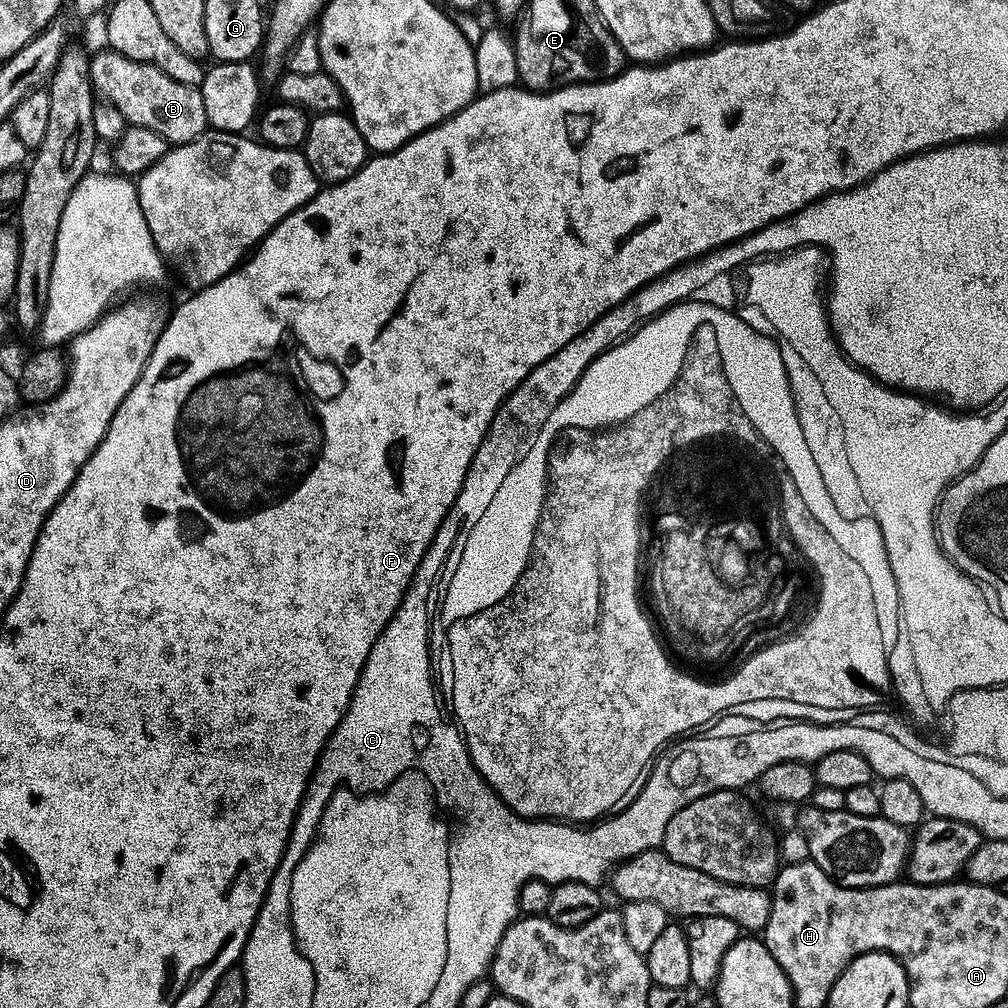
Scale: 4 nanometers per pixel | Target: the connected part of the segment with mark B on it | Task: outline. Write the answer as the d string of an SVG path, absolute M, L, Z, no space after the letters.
M104 50L101 56L93 55L91 63L95 95L117 107L131 127L157 132L172 146L194 143L209 131L201 89L182 86L182 82L174 82L174 78L162 70L139 64L111 50Z

